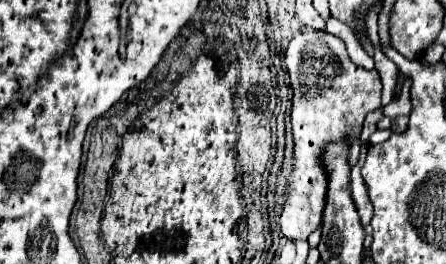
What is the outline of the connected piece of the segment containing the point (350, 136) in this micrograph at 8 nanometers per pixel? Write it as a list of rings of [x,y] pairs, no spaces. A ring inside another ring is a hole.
[[[309,30],[295,34],[287,46],[285,54],[287,76],[291,76],[293,88],[293,108],[291,108],[291,126],[293,126],[293,170],[287,176],[287,198],[281,212],[281,232],[291,240],[307,240],[307,236],[321,224],[329,174],[323,166],[325,146],[331,142],[345,140],[349,144],[349,164],[355,166],[359,160],[359,136],[363,120],[371,110],[381,108],[381,78],[377,70],[365,70],[351,62],[345,42],[325,30]],[[325,58],[331,58],[331,68],[341,68],[341,76],[333,76],[325,70]]]

